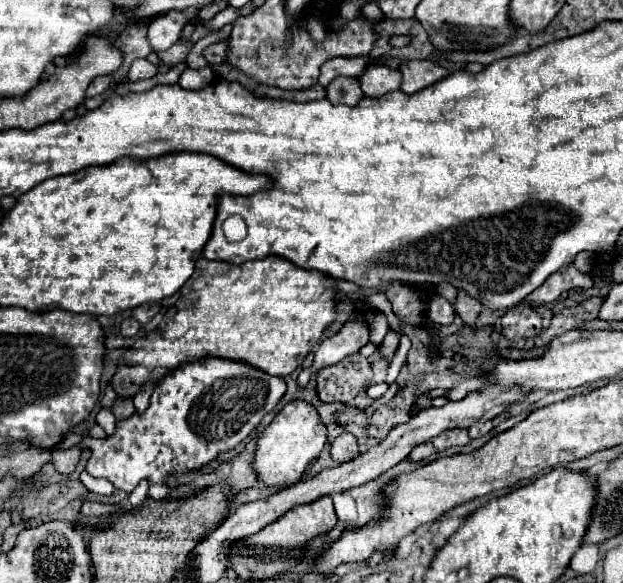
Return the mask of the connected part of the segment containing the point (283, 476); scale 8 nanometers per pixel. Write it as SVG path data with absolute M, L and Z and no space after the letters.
M290 402L282 408L282 412L276 414L272 424L268 424L256 442L256 454L252 462L252 470L266 486L292 486L296 484L308 464L316 460L326 444L326 432L328 428L320 422L318 412L314 406L306 402Z

